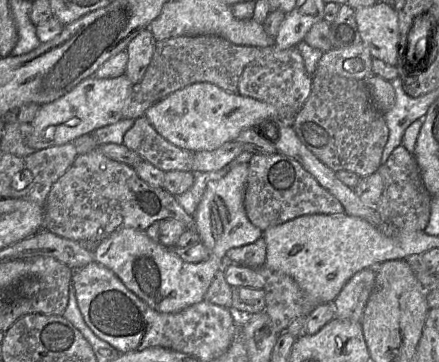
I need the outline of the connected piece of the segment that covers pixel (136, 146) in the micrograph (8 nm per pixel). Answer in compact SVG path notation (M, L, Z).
M145 116L135 119L133 126L125 133L122 144L164 172L175 170L192 172L194 152L181 149L167 141L156 132Z

